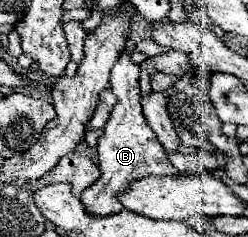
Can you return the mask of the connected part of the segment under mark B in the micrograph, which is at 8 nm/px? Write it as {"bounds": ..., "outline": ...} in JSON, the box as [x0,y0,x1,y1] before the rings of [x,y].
{"bounds":[81,52,179,216],"outline":[[[123,52],[111,70],[111,90],[117,96],[117,104],[113,106],[109,120],[105,124],[105,134],[97,142],[99,152],[99,168],[101,178],[83,190],[81,202],[87,212],[93,216],[109,216],[117,214],[123,204],[117,200],[117,192],[125,192],[131,182],[141,180],[145,176],[177,176],[179,170],[167,160],[165,148],[159,144],[155,132],[147,126],[141,112],[141,90],[139,90],[139,66],[131,62],[131,56]]]}

